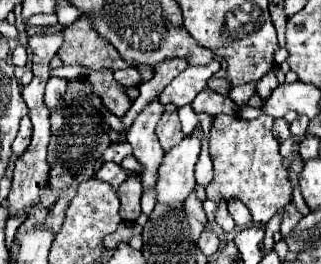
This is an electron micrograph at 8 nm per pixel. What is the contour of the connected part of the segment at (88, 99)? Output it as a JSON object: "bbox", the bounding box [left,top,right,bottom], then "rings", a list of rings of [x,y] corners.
{"bbox":[17,79,111,233],"rings":[[[75,79],[67,83],[67,91],[63,95],[63,103],[51,113],[51,143],[47,149],[47,163],[51,167],[51,179],[47,187],[63,187],[63,201],[61,201],[61,215],[57,215],[59,211],[53,209],[47,210],[42,204],[38,204],[31,209],[28,218],[17,229],[17,233],[25,233],[35,229],[35,227],[51,227],[55,233],[59,231],[63,217],[65,217],[65,209],[69,203],[69,197],[73,197],[77,193],[77,185],[91,179],[95,173],[95,161],[97,157],[103,155],[103,151],[111,145],[109,139],[109,125],[105,121],[105,105],[99,99],[99,95],[95,95],[91,91],[91,83],[87,83],[87,79]]]}

